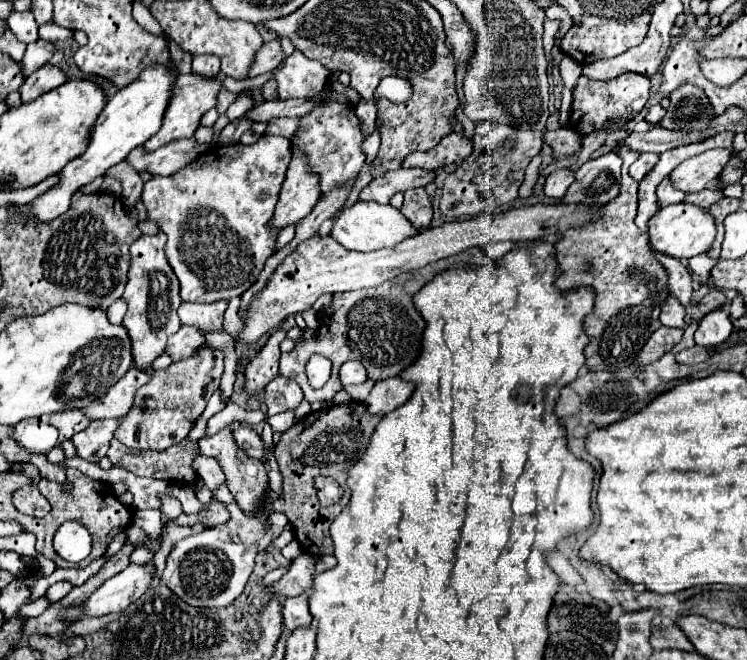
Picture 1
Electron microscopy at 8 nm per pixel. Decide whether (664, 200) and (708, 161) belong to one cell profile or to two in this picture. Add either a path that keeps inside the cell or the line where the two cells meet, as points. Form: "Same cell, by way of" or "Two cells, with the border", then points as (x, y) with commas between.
Two cells, with the border (667, 178), (670, 179), (671, 184), (675, 188), (678, 188), (679, 190), (682, 190), (686, 193)

